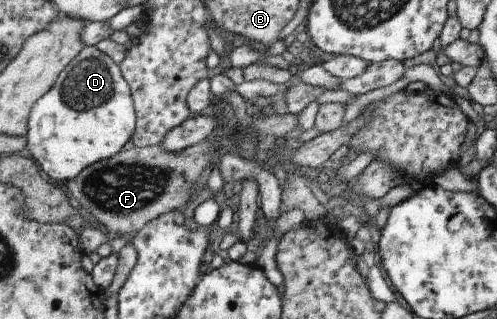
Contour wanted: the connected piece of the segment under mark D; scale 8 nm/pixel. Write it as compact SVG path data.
M86 46L56 78L52 89L33 103L25 135L28 155L35 159L51 181L68 181L82 169L108 159L120 152L135 130L135 107L128 82L121 74L121 66L96 46Z

